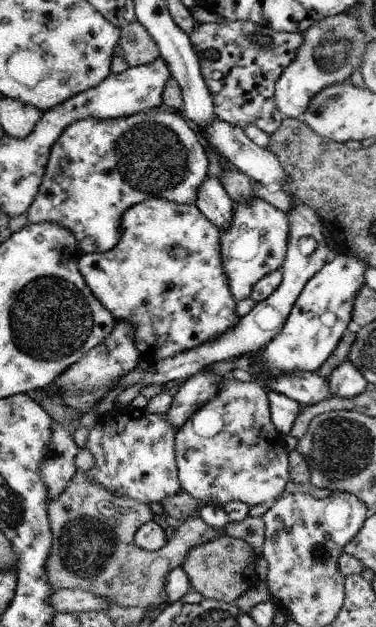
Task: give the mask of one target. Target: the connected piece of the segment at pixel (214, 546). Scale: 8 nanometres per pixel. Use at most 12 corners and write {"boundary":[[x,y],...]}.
{"boundary":[[222,535],[181,568],[204,599],[238,601],[260,553]]}

